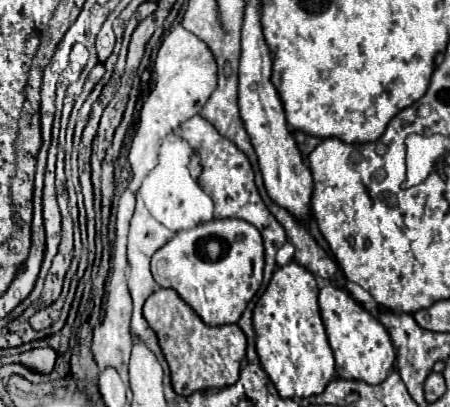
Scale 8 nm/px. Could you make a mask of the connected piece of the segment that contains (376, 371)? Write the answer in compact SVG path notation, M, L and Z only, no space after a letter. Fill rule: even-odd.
M327 282L319 290L319 308L331 350L335 354L337 376L345 380L363 380L367 384L381 384L387 378L387 374L395 368L397 360L397 350L391 342L387 328L371 312L357 304L349 292L337 288L331 282Z

